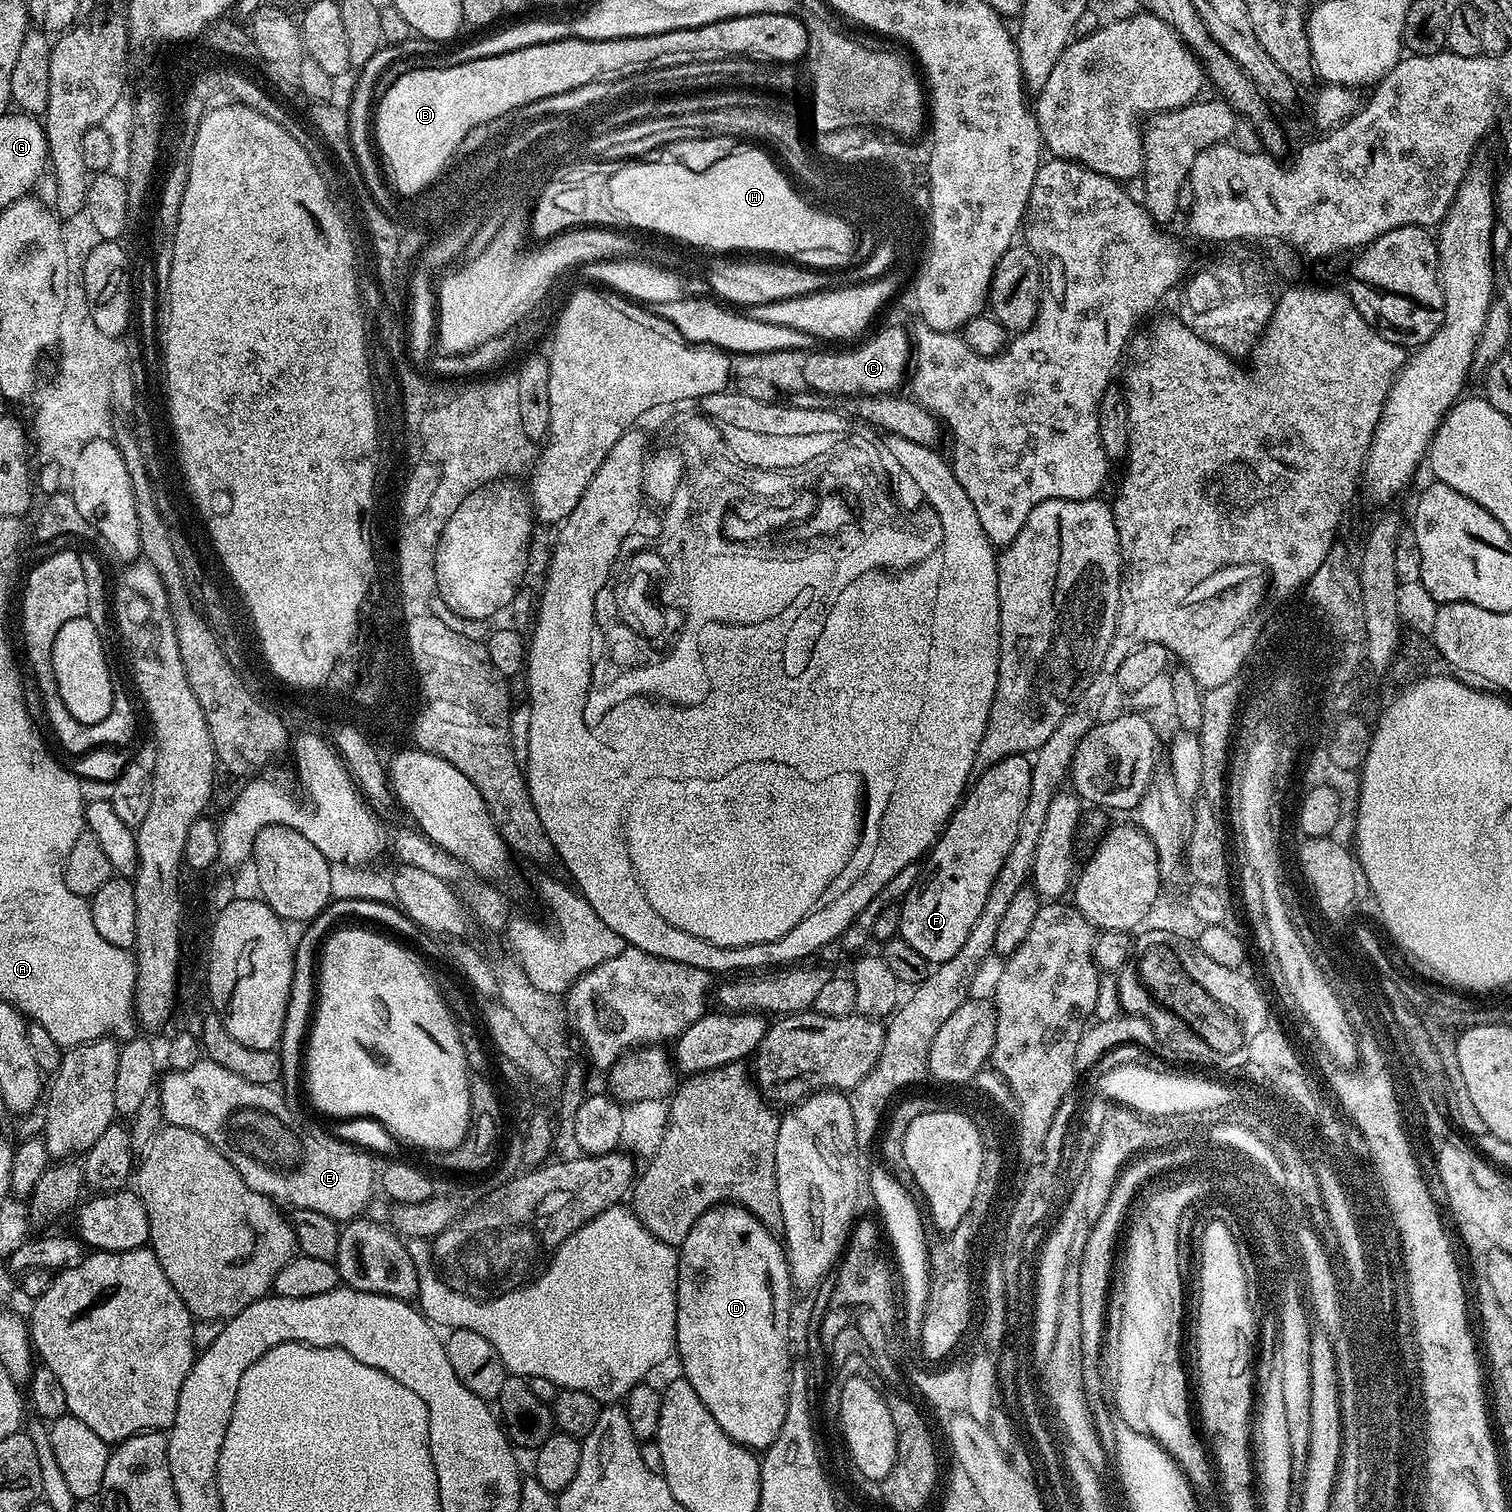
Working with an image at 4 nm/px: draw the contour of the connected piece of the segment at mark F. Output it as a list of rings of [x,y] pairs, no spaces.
[[[1022,755],[1002,758],[1002,762],[990,766],[990,770],[986,770],[981,776],[975,777],[974,783],[965,791],[964,798],[960,801],[960,807],[948,819],[948,825],[941,832],[940,839],[932,845],[927,853],[926,861],[928,860],[928,865],[926,863],[923,865],[920,881],[908,891],[908,895],[904,897],[900,904],[899,939],[910,942],[910,946],[914,946],[914,950],[918,950],[918,954],[922,954],[922,958],[926,958],[929,965],[935,966],[954,958],[954,954],[958,954],[958,950],[962,950],[962,942],[966,942],[970,930],[974,930],[974,922],[978,922],[978,914],[982,914],[982,906],[986,906],[986,894],[990,894],[990,885],[994,882],[994,878],[998,878],[998,870],[1002,870],[1002,862],[1006,862],[1006,854],[1010,854],[1010,846],[1014,846],[1014,838],[1018,835],[1018,822],[1022,819],[1022,810],[1026,810],[1026,797],[1030,794],[1031,773],[1032,761],[1027,755]]]

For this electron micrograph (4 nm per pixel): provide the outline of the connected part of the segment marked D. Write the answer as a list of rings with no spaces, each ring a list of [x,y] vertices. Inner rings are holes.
[[[718,1204],[706,1210],[694,1226],[690,1226],[690,1234],[678,1246],[678,1282],[676,1283],[676,1346],[675,1355],[680,1355],[680,1368],[683,1379],[694,1386],[694,1394],[702,1398],[702,1406],[714,1414],[714,1422],[726,1430],[726,1434],[740,1447],[749,1450],[763,1450],[769,1448],[778,1438],[778,1430],[782,1430],[782,1418],[786,1418],[788,1405],[788,1386],[790,1383],[790,1355],[788,1353],[787,1324],[790,1318],[792,1300],[792,1280],[789,1272],[788,1257],[785,1245],[778,1239],[773,1229],[767,1228],[753,1212],[746,1211],[738,1204]]]

